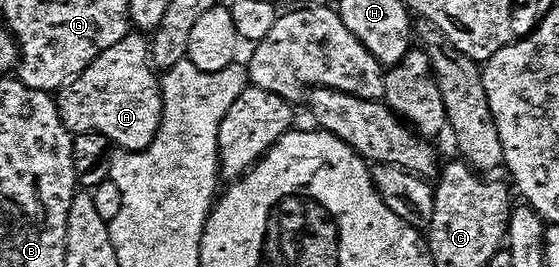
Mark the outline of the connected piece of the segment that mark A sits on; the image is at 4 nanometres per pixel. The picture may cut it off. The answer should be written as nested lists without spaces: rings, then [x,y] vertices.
[[[128,32],[112,48],[104,48],[82,71],[57,91],[58,118],[71,135],[100,132],[118,150],[142,150],[153,140],[162,116],[162,88],[159,75],[150,64],[148,42],[141,33]]]

